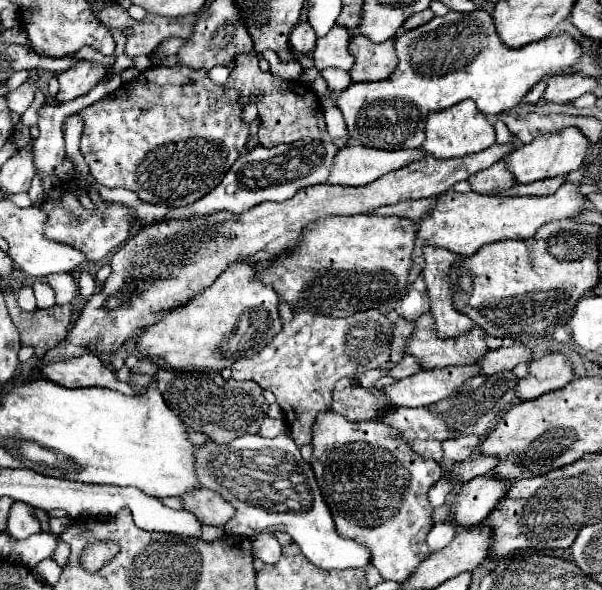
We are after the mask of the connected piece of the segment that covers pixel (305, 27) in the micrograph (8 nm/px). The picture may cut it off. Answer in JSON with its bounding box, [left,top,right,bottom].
[290,23,316,55]

